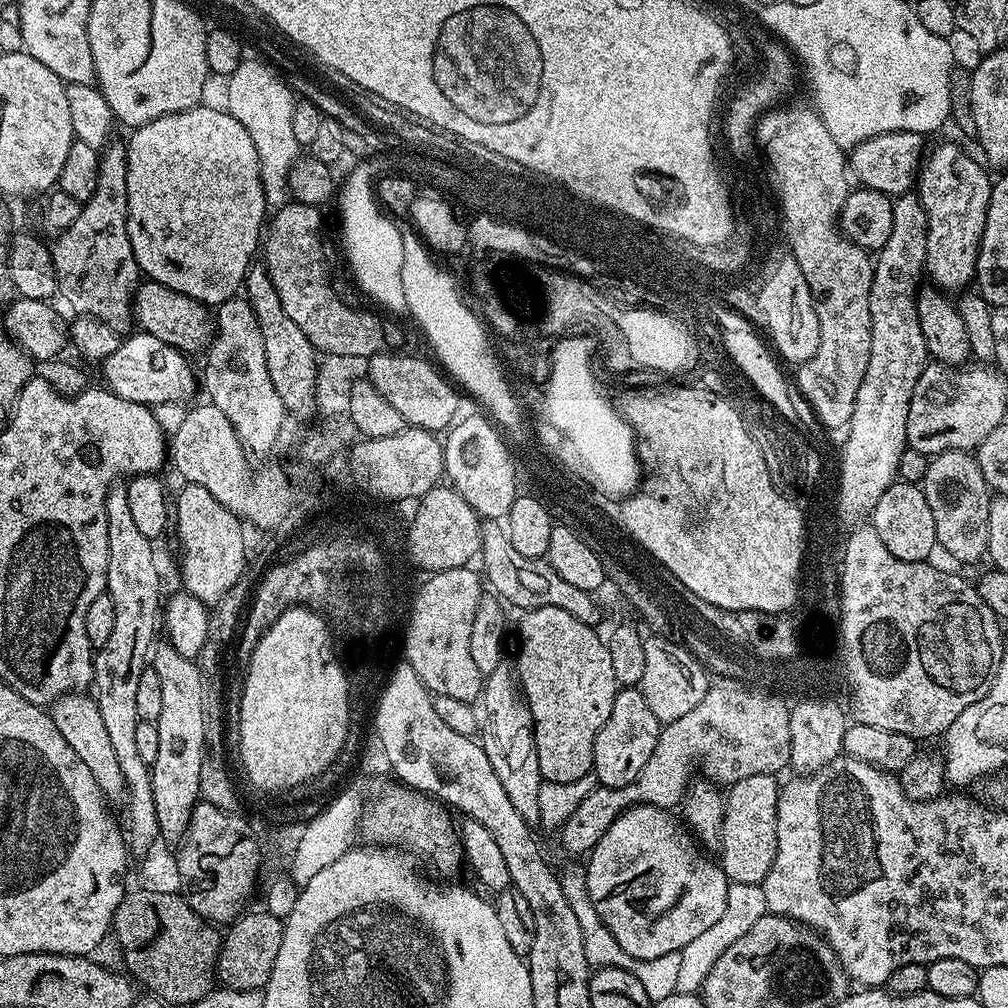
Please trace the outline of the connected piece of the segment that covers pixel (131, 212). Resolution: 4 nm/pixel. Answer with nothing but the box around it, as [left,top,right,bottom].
[126,106,266,306]

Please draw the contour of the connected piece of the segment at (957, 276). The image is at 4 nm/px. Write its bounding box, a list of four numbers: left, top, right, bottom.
[914,144,993,294]

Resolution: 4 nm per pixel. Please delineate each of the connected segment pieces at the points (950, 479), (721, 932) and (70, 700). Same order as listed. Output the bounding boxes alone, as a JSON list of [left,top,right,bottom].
[[922,452,993,564],[676,882,767,995],[50,694,126,802]]

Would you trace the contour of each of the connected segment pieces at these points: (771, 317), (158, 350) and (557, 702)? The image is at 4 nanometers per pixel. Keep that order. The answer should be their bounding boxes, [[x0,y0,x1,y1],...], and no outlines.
[[758,264,818,366],[102,330,198,406],[514,606,618,782]]

